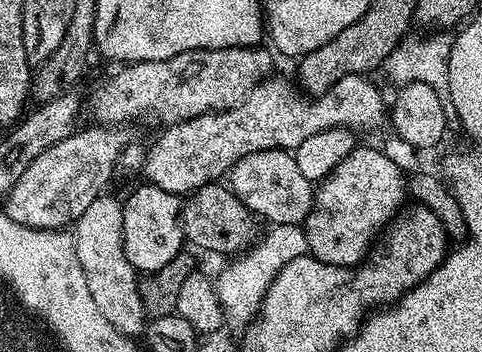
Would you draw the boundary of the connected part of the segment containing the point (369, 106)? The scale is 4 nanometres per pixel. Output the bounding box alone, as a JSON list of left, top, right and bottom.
[143,75,387,197]

